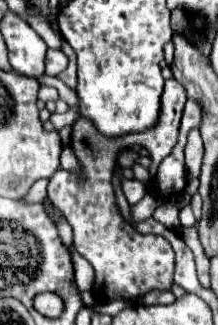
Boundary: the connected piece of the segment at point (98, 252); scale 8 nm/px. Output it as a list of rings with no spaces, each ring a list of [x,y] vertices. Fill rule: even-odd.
[[[174,78],[166,80],[164,94],[162,94],[162,110],[160,122],[154,130],[144,134],[128,134],[124,138],[104,138],[98,134],[94,124],[86,118],[80,118],[72,126],[72,150],[82,166],[82,174],[74,174],[70,170],[58,170],[48,184],[48,198],[62,210],[64,218],[70,222],[74,230],[74,246],[82,258],[86,258],[96,272],[94,282],[94,296],[98,302],[108,302],[104,294],[104,286],[114,286],[118,296],[124,300],[140,298],[150,290],[170,290],[172,274],[174,274],[174,250],[170,242],[162,236],[142,236],[134,226],[124,226],[124,218],[120,216],[118,202],[112,185],[112,175],[118,154],[134,144],[142,144],[148,152],[152,164],[149,172],[155,176],[158,164],[172,152],[178,138],[180,118],[186,104],[186,90],[182,84],[174,82]],[[166,96],[166,100],[164,100]],[[154,138],[154,144],[150,144]]]

